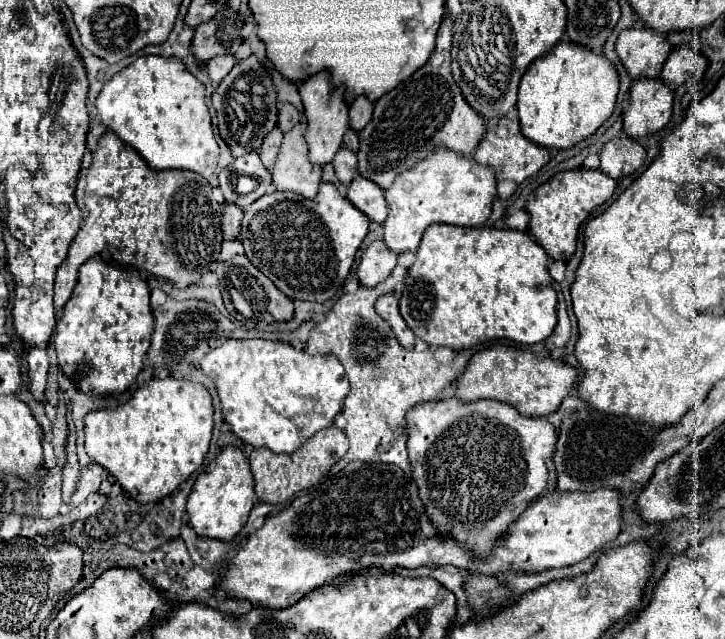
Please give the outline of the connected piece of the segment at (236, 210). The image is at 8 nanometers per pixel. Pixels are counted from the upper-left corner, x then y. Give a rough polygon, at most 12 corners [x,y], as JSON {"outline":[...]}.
{"outline":[[222,204],[222,236],[238,240],[244,210]]}

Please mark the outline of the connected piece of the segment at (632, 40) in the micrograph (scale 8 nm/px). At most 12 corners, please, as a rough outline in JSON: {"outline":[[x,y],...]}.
{"outline":[[648,26],[626,28],[616,52],[630,78],[658,78],[672,46]]}

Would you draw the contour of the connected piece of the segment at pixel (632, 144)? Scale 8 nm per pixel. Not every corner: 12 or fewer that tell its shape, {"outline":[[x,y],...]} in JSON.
{"outline":[[636,138],[604,144],[600,170],[614,180],[636,172],[646,150]]}

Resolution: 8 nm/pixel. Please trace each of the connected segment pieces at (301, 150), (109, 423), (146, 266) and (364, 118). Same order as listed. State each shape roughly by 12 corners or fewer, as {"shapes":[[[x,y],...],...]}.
{"shapes":[[[306,122],[286,132],[272,184],[314,198],[322,166],[308,158]],[[172,376],[86,416],[86,452],[136,502],[202,466],[214,404]],[[98,140],[86,208],[56,272],[110,252],[178,288],[218,260],[212,186]],[[358,96],[350,104],[350,128],[362,130],[374,102]]]}

